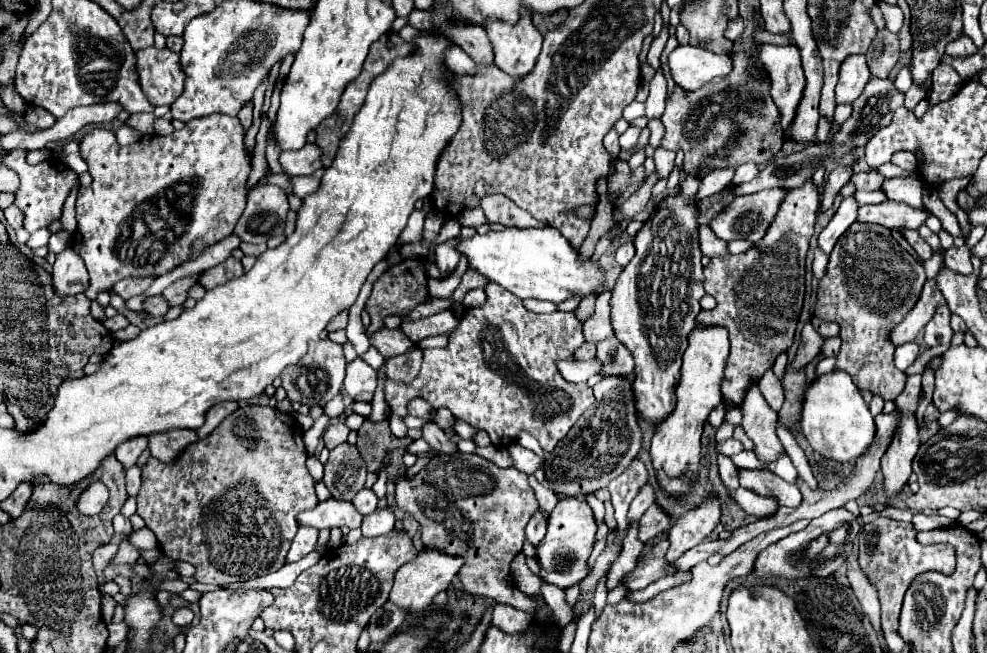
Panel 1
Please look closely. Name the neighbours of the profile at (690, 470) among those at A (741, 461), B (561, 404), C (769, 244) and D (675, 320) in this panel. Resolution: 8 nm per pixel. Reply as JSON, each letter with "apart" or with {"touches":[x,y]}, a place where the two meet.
{"A":"apart","B":"apart","C":{"touches":[727,357]},"D":{"touches":[679,377]}}

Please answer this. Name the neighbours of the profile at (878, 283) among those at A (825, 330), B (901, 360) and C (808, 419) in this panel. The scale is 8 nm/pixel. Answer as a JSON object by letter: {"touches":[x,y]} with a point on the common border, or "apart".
{"A":{"touches":[829,321]},"B":{"touches":[893,361]},"C":{"touches":[850,377]}}

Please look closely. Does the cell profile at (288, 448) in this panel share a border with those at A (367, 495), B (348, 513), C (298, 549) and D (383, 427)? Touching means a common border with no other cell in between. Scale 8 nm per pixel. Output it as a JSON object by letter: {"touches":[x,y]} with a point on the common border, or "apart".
{"A":"apart","B":{"touches":[304,509]},"C":{"touches":[290,544]},"D":"apart"}

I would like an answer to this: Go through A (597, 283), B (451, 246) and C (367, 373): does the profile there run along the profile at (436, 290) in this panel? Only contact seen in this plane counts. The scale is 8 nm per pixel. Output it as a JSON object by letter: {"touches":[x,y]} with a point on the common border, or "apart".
{"A":{"touches":[467,258]},"B":{"touches":[455,267]},"C":"apart"}

